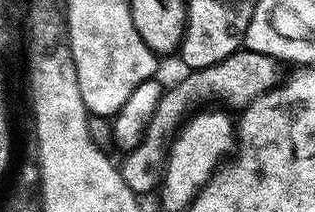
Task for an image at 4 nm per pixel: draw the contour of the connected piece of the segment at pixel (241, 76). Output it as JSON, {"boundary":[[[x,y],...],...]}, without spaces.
{"boundary":[[[240,48],[219,63],[184,73],[184,78],[176,86],[168,85],[157,104],[154,116],[151,117],[151,123],[147,125],[147,133],[137,144],[137,148],[122,155],[121,169],[125,184],[129,184],[132,192],[140,196],[146,196],[150,190],[158,191],[163,184],[163,174],[167,171],[167,158],[171,155],[171,146],[174,145],[175,138],[183,129],[189,115],[206,107],[210,98],[215,101],[212,103],[228,111],[243,111],[250,102],[257,100],[257,96],[261,96],[277,84],[281,76],[279,68],[280,63],[269,55]]]}

